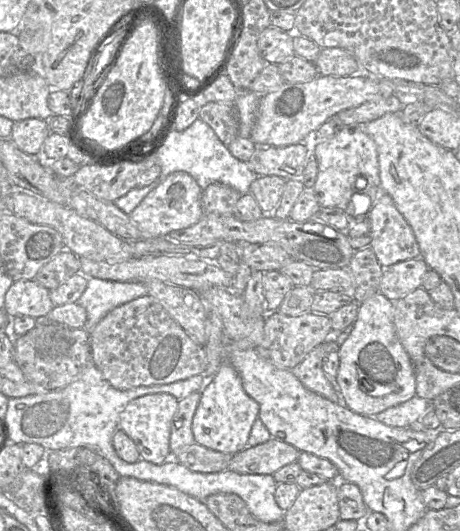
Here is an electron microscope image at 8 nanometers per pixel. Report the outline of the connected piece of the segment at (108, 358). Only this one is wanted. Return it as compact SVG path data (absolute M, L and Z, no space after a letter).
M146 294L108 312L90 333L92 362L115 388L162 385L203 374L205 347L196 343L165 310Z

